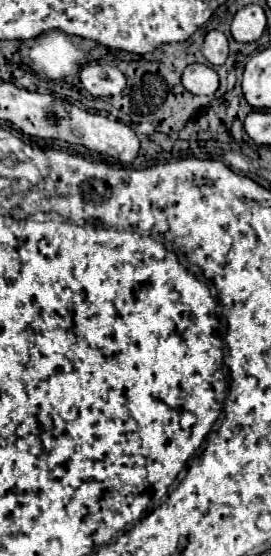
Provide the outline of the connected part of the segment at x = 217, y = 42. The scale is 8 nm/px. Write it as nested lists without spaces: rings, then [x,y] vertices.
[[[217,30],[207,32],[205,42],[203,42],[203,56],[207,58],[207,62],[213,66],[221,66],[225,64],[227,54],[229,54],[229,44],[227,44],[225,34]]]

